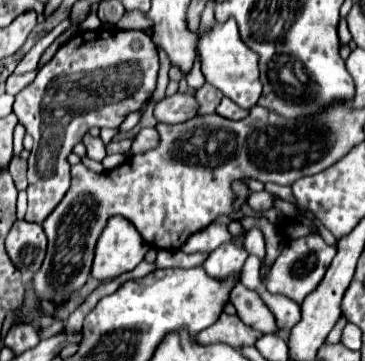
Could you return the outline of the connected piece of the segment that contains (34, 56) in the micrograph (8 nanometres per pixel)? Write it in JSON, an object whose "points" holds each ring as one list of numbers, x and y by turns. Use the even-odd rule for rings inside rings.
{"points":[[66,17,62,23,58,23,48,35,44,35,26,55,24,55,24,59,18,63,18,67,16,67,16,73,24,73,24,71,32,71,32,69,36,69,36,65,38,65,38,61,40,61,40,57,42,57,42,53,54,43,54,39,58,37,58,35,62,35,66,29,70,29,72,27,72,17]]}

